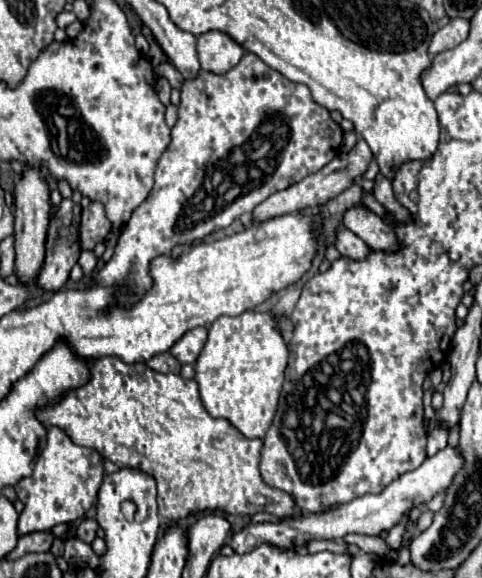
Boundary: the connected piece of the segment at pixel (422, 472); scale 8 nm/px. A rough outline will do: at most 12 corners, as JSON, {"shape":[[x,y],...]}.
{"shape":[[446,447],[378,495],[278,523],[248,523],[236,553],[378,535],[446,491],[462,467]]}

